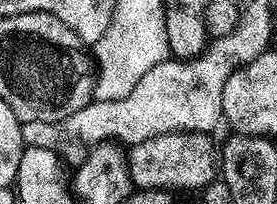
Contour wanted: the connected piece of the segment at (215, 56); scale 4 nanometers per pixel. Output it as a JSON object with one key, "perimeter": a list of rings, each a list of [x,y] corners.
{"perimeter":[[[231,37],[214,38],[219,43],[210,42],[207,51],[209,57],[203,53],[207,61],[199,57],[196,60],[176,60],[168,59],[161,62],[163,69],[155,65],[151,71],[136,85],[133,99],[131,97],[117,99],[116,101],[98,101],[93,99],[87,105],[81,107],[81,111],[73,111],[65,119],[57,123],[49,123],[49,133],[55,135],[55,139],[49,139],[51,143],[45,146],[45,151],[53,151],[63,160],[64,166],[78,167],[92,149],[104,143],[118,143],[123,147],[132,147],[145,143],[146,140],[157,139],[159,136],[167,136],[170,133],[203,133],[210,134],[211,129],[218,127],[224,120],[222,111],[222,96],[225,90],[225,83],[229,80],[229,75],[233,75],[235,70],[235,59],[233,59],[233,49],[235,40]]]}

